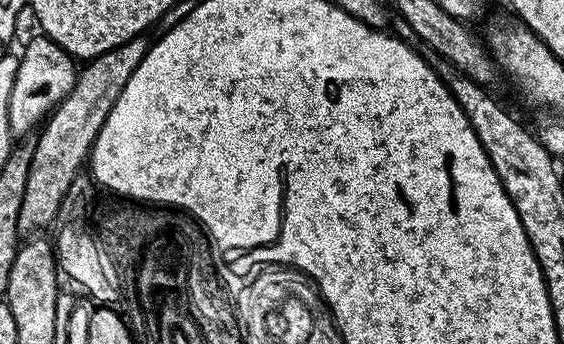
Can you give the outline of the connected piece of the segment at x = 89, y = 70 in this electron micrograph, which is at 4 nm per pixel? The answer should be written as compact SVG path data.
M142 34L115 46L115 50L107 50L107 54L99 54L94 60L88 61L78 71L77 80L68 94L49 113L43 127L36 133L34 158L31 160L31 170L27 170L27 190L23 190L23 206L19 206L19 230L22 234L40 233L37 232L40 228L47 227L56 216L62 215L61 203L68 197L71 186L78 183L77 171L86 167L95 138L103 122L107 122L107 114L111 114L111 106L115 106L119 94L123 94L123 86L127 86L127 78L135 74L135 66L139 66L139 62L143 62L149 53L150 43L150 37Z

